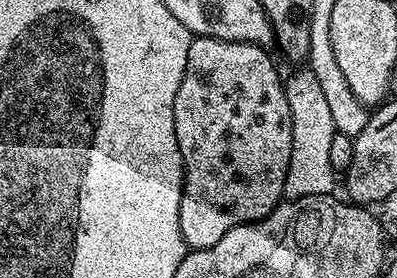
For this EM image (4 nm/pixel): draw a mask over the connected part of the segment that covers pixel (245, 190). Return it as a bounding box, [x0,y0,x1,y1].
[173,35,293,251]

